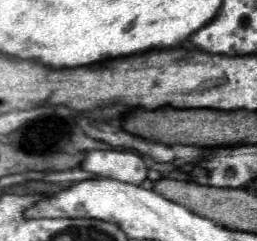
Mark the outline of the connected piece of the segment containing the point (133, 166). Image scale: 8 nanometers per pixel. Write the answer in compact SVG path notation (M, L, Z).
M122 149L88 151L80 167L100 177L110 177L136 185L140 185L146 179L146 171L148 171L138 153L122 151Z

